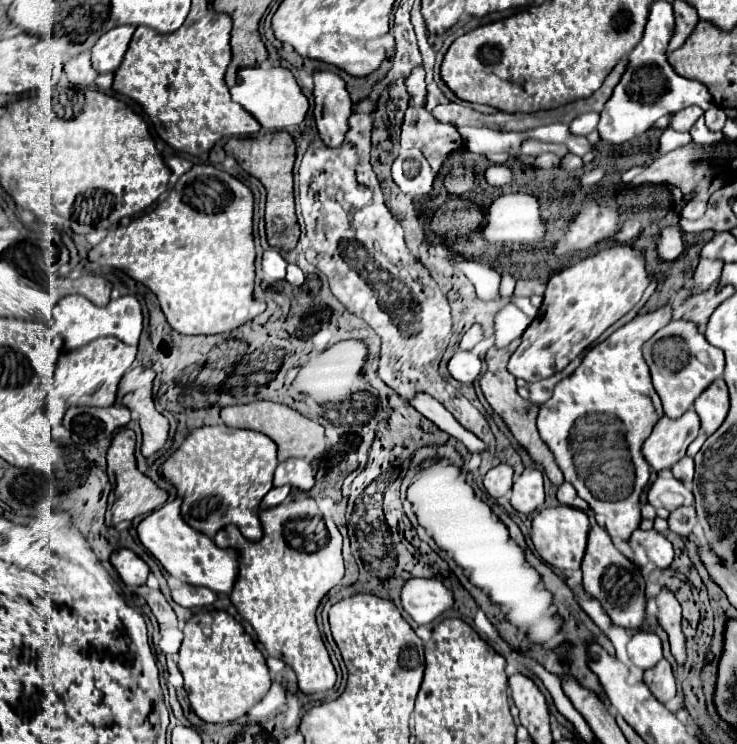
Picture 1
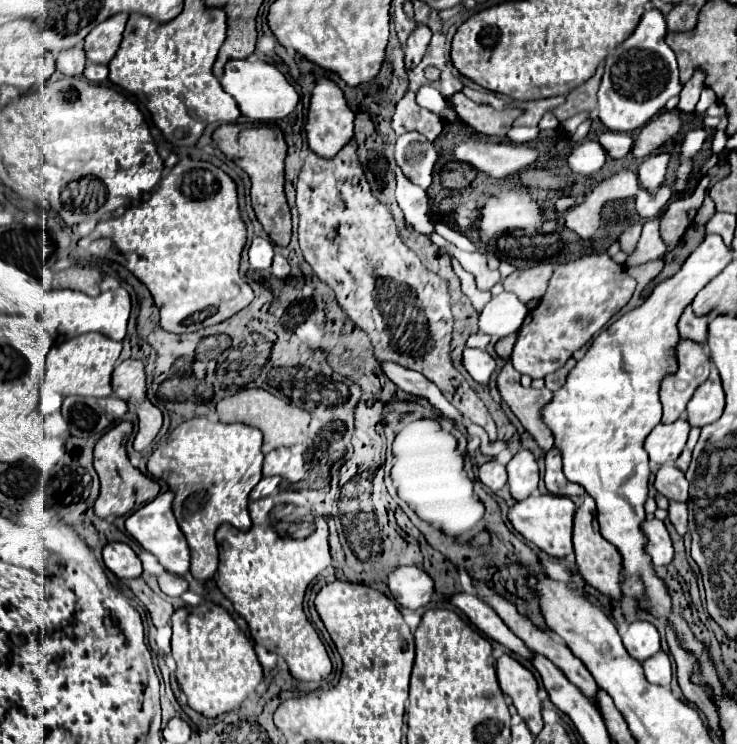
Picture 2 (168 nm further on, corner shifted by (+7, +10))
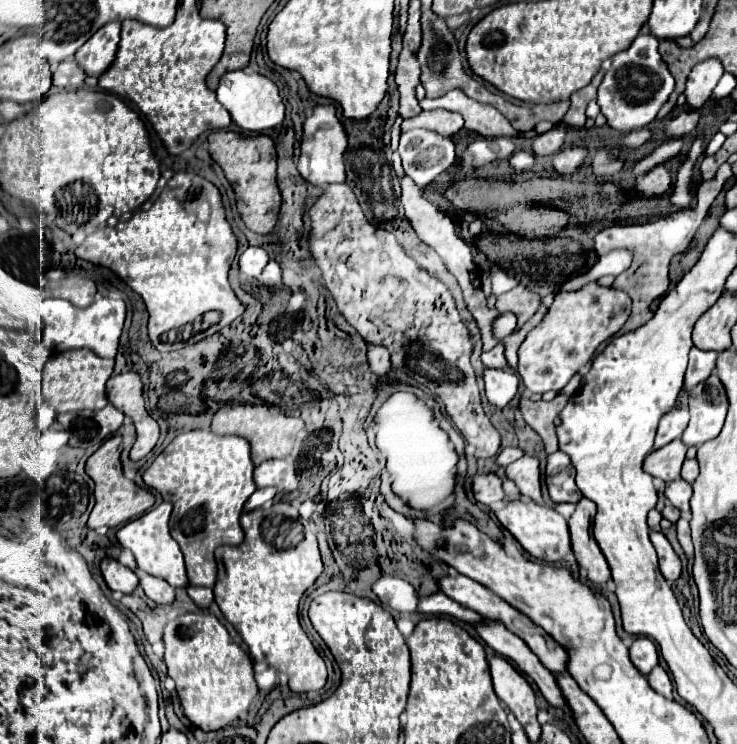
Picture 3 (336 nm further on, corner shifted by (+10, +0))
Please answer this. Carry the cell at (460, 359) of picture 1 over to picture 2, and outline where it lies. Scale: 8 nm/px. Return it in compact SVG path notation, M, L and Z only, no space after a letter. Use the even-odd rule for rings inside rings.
M470 335L466 341L466 346L463 350L463 368L469 372L469 376L481 384L487 384L487 380L491 378L491 374L495 372L495 360L485 352L485 350L477 350L473 346L477 346L477 338Z

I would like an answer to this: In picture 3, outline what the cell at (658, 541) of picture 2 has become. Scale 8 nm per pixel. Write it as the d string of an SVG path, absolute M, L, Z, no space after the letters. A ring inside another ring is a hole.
M650 532L650 540L658 552L660 558L660 570L664 574L664 578L668 582L676 582L682 574L682 562L678 558L678 554L674 552L674 548L670 546L670 542L666 540L666 536L662 532Z

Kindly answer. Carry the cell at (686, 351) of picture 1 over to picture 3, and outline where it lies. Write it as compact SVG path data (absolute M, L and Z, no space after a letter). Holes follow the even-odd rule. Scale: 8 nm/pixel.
M680 394L676 406L672 412L668 412L662 420L660 420L660 426L658 426L658 434L656 434L656 440L654 440L654 450L666 446L668 442L676 440L682 436L684 428L688 426L688 396L686 394Z

